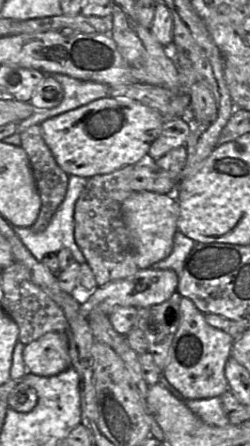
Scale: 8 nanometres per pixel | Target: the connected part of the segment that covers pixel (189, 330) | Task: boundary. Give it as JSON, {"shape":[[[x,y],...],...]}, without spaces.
{"shape":[[[182,297],[179,326],[162,376],[180,392],[182,400],[221,397],[229,390],[224,369],[231,357],[234,341],[228,333],[210,326],[205,320],[205,314],[190,299]]]}

